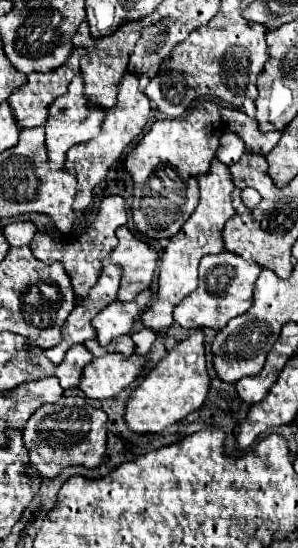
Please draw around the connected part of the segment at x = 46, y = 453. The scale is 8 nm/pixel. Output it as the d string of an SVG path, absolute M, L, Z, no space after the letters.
M63 395L55 405L51 405L51 409L51 413L45 413L45 405L41 405L25 425L23 441L29 451L31 465L45 479L57 477L69 465L97 467L107 447L107 413L103 409L91 407L79 395Z

